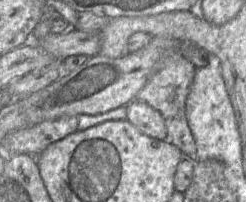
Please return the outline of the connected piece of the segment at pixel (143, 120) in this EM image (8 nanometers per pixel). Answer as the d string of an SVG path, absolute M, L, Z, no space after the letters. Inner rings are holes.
M134 99L127 105L127 120L147 136L159 140L168 137L160 112L143 101Z

